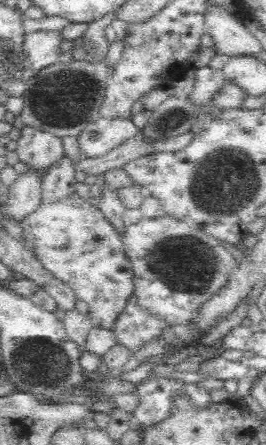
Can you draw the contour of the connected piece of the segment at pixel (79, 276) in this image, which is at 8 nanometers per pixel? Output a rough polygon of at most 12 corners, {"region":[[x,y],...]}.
{"region":[[68,157],[20,219],[35,261],[111,330],[134,297],[119,232]]}

